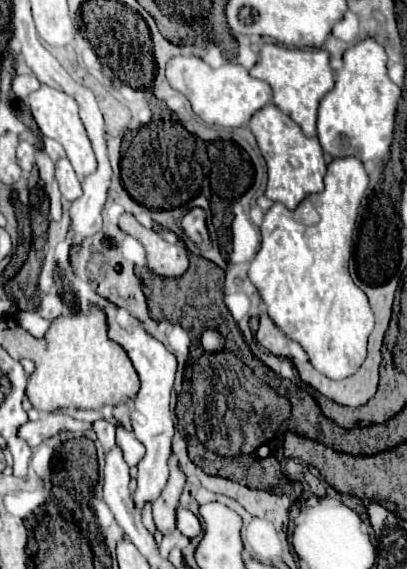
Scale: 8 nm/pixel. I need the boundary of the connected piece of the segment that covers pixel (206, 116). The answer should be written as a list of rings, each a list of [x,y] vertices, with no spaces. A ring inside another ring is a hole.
[[[173,56],[167,60],[165,78],[169,86],[181,92],[193,106],[193,112],[207,124],[237,128],[245,126],[255,110],[271,100],[271,88],[267,82],[249,76],[249,72],[233,62],[225,62],[221,68],[211,68],[199,56]]]

